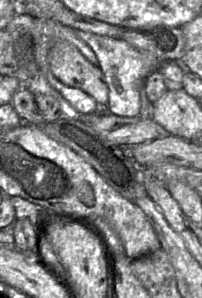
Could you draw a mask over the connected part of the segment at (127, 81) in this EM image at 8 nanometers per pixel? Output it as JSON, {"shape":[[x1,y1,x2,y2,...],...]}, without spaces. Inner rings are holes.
{"shape":[[76,30,76,35,89,45,96,54,99,67,102,70,109,89,107,108,100,108,94,113,112,113,122,117,139,116,141,109,140,91,146,78,163,62,148,58,122,39,97,35,83,30]]}

